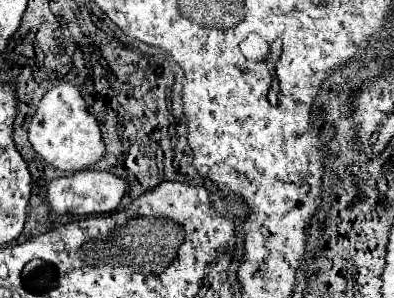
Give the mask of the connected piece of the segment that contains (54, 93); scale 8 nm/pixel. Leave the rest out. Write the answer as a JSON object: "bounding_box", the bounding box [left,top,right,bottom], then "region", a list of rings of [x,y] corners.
{"bounding_box":[29,82,105,172],"region":[[[61,82],[53,86],[43,96],[29,124],[29,142],[47,164],[67,172],[85,170],[105,156],[105,144],[99,124],[95,116],[87,112],[87,104],[81,98],[79,90],[69,82]]]}

